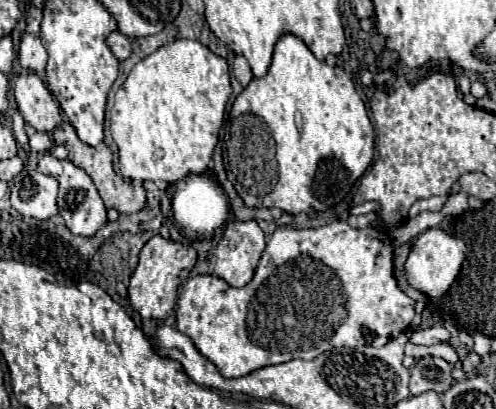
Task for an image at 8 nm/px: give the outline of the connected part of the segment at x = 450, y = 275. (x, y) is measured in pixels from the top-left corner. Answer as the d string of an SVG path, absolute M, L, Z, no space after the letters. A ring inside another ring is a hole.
M427 229L425 233L421 233L413 239L409 257L405 261L407 283L413 289L417 289L417 291L421 291L429 297L441 297L443 293L447 293L451 283L459 275L461 263L465 261L465 251L467 251L467 247L461 239L457 239L453 235L447 235L441 229Z

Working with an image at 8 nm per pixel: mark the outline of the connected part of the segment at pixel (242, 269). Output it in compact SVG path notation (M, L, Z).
M233 221L215 247L215 275L231 287L245 287L265 249L265 235L257 221Z

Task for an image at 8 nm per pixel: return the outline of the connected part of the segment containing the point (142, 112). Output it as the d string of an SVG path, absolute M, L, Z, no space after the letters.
M175 39L141 59L117 89L111 109L111 135L119 147L121 175L133 181L175 183L187 173L205 173L229 95L227 61L199 41Z

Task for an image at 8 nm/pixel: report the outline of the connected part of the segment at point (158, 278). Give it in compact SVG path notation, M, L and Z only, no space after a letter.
M161 235L151 237L143 245L139 253L139 265L131 275L129 301L133 309L137 309L143 319L165 319L173 311L177 303L177 289L181 283L187 281L195 261L197 261L197 251L191 245L175 243L171 239L163 239Z

